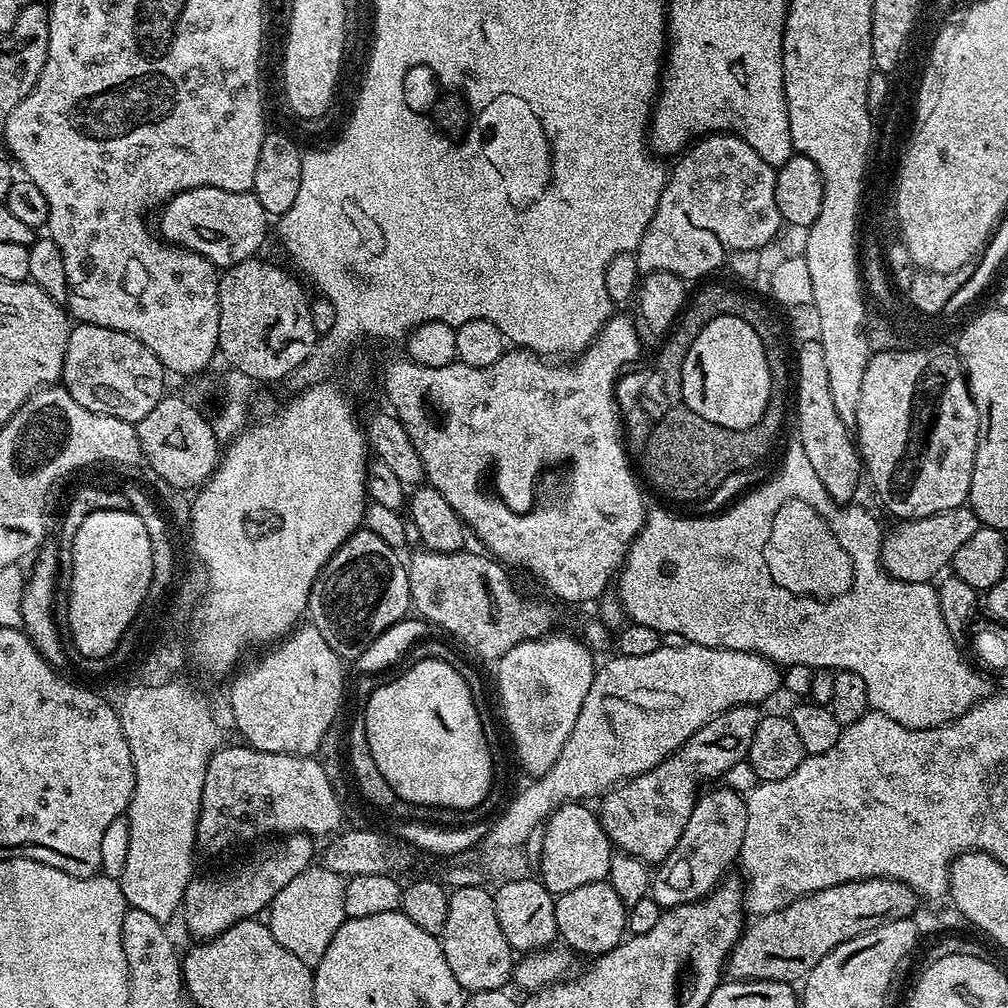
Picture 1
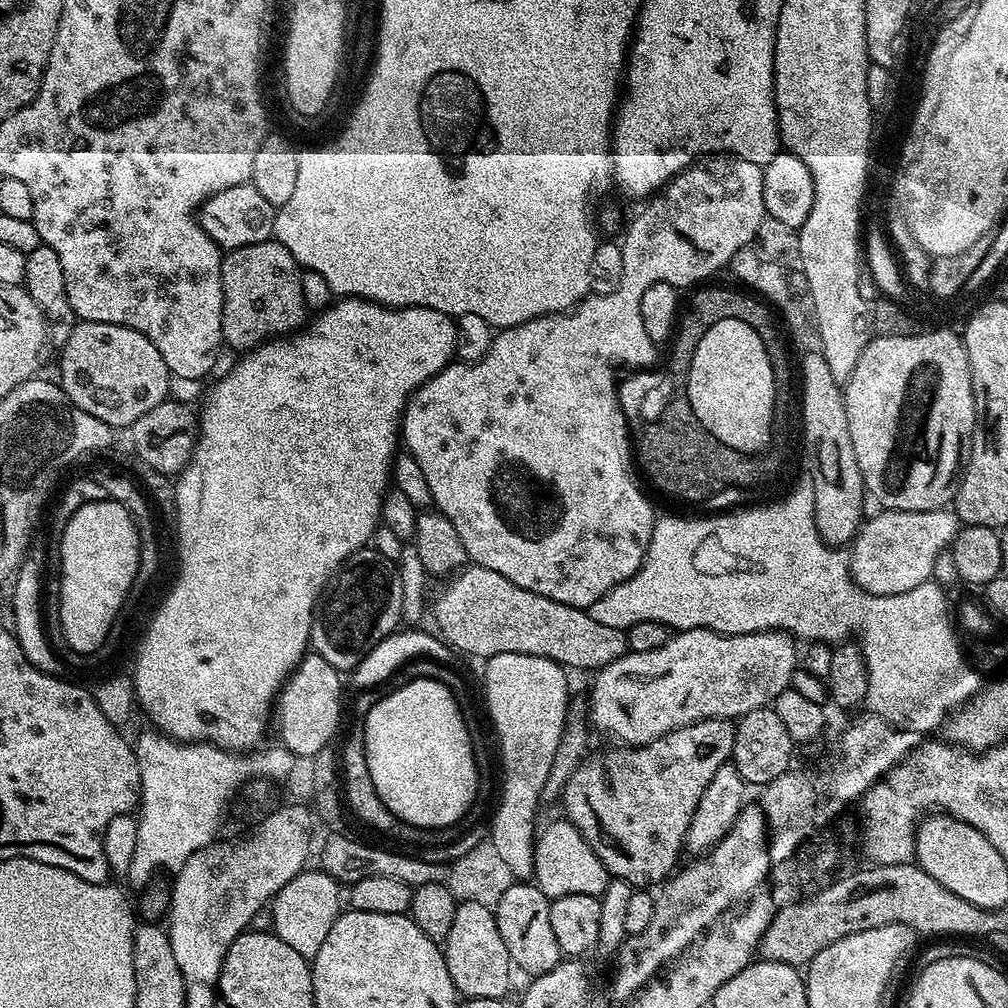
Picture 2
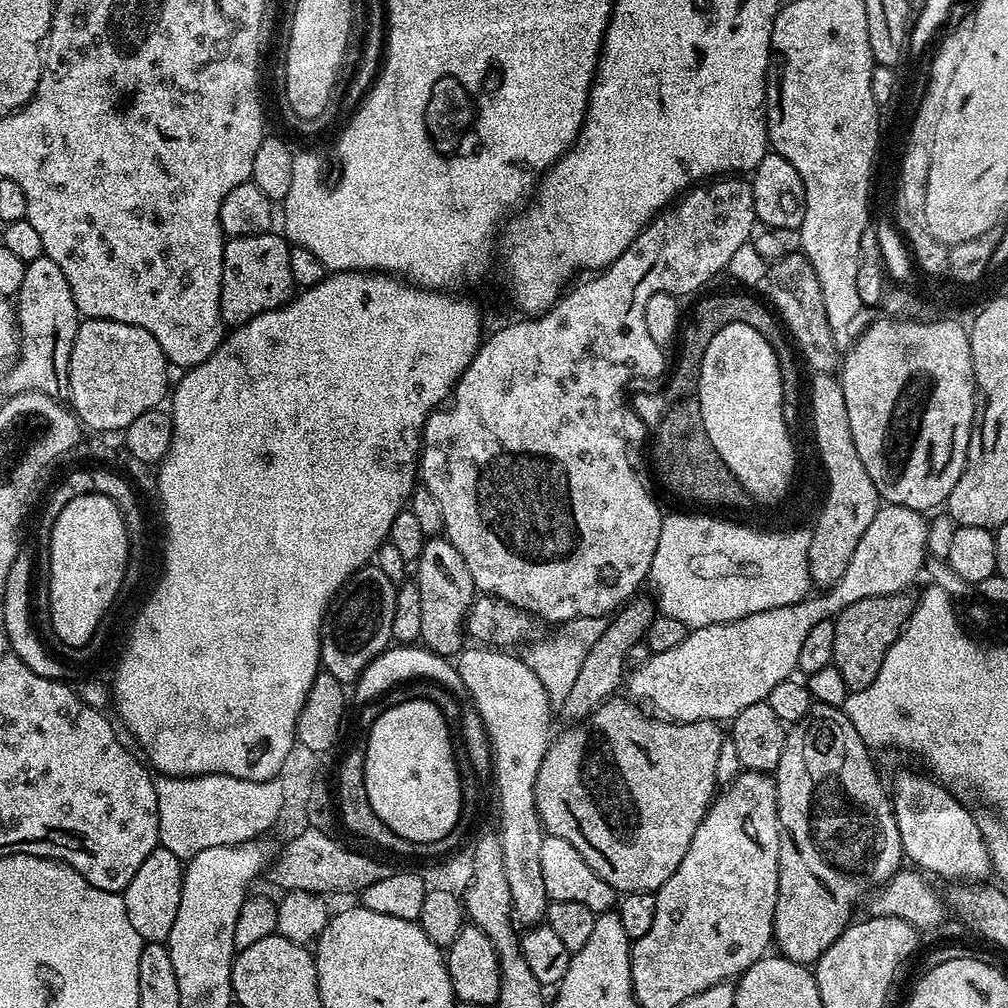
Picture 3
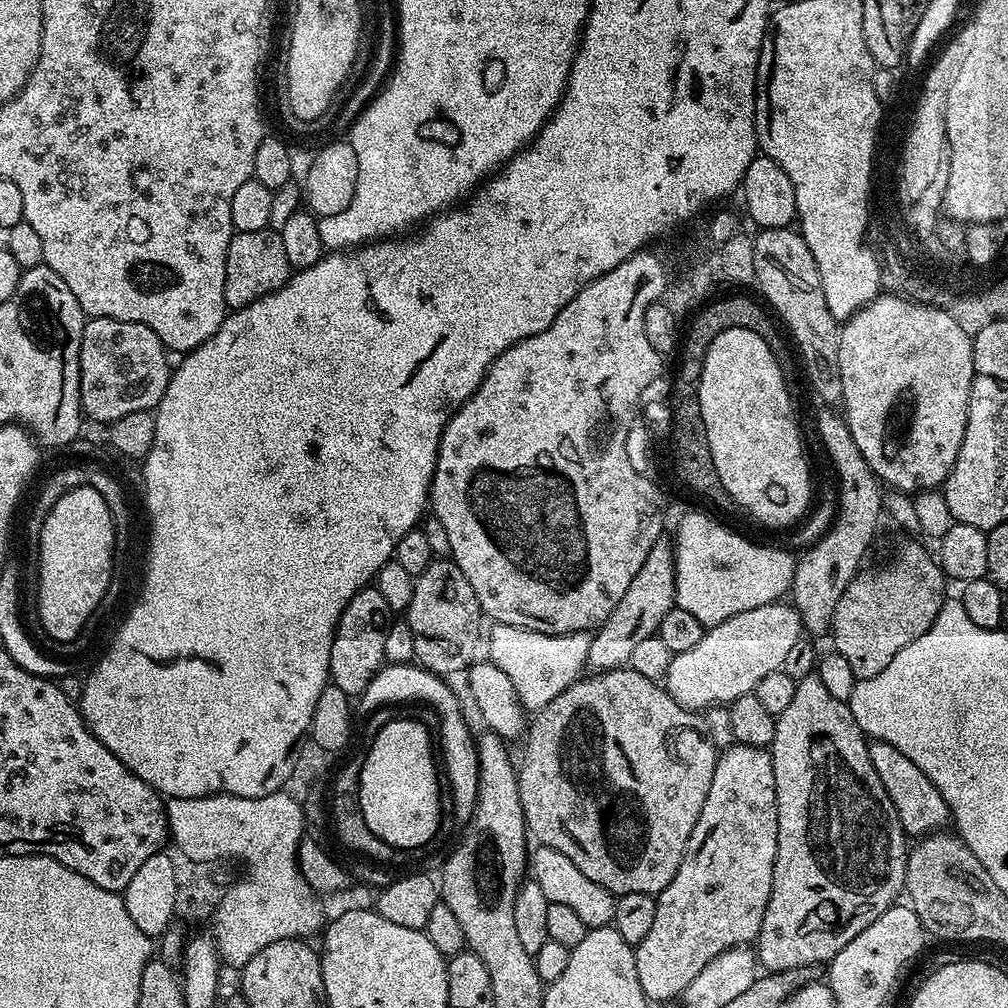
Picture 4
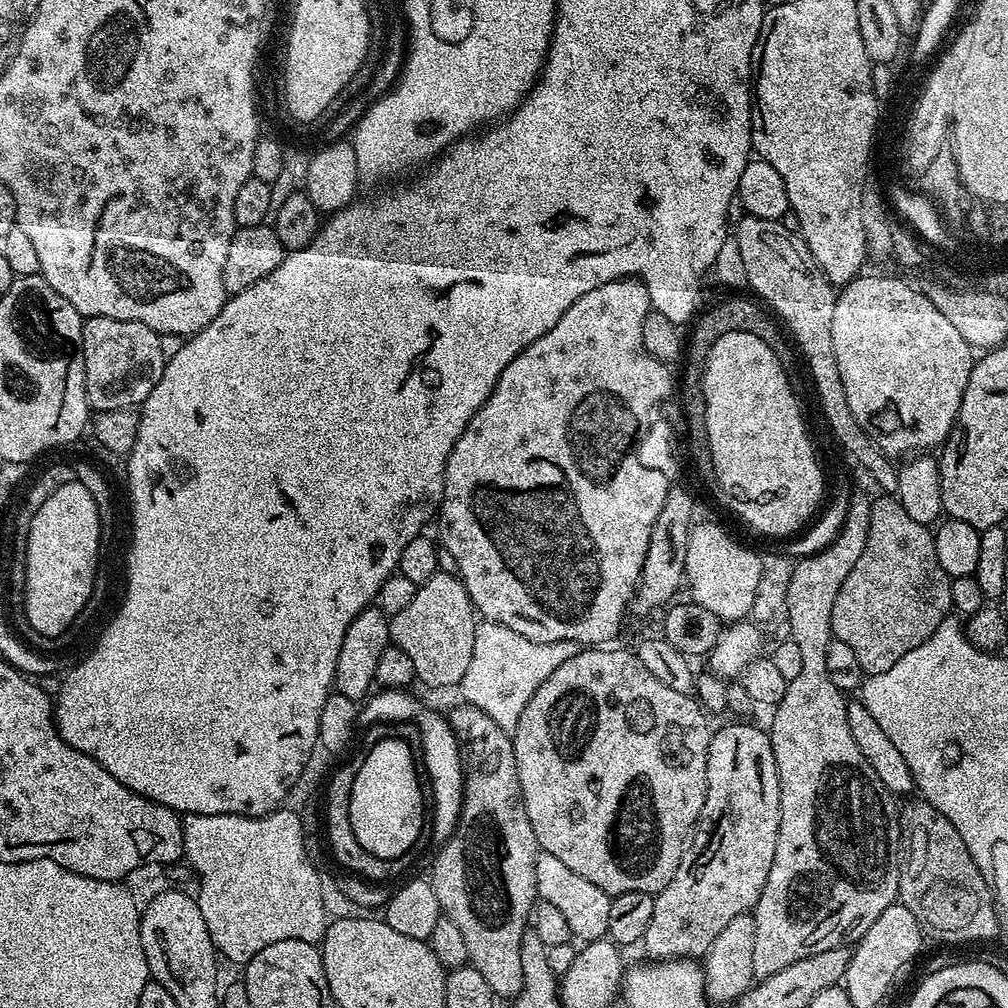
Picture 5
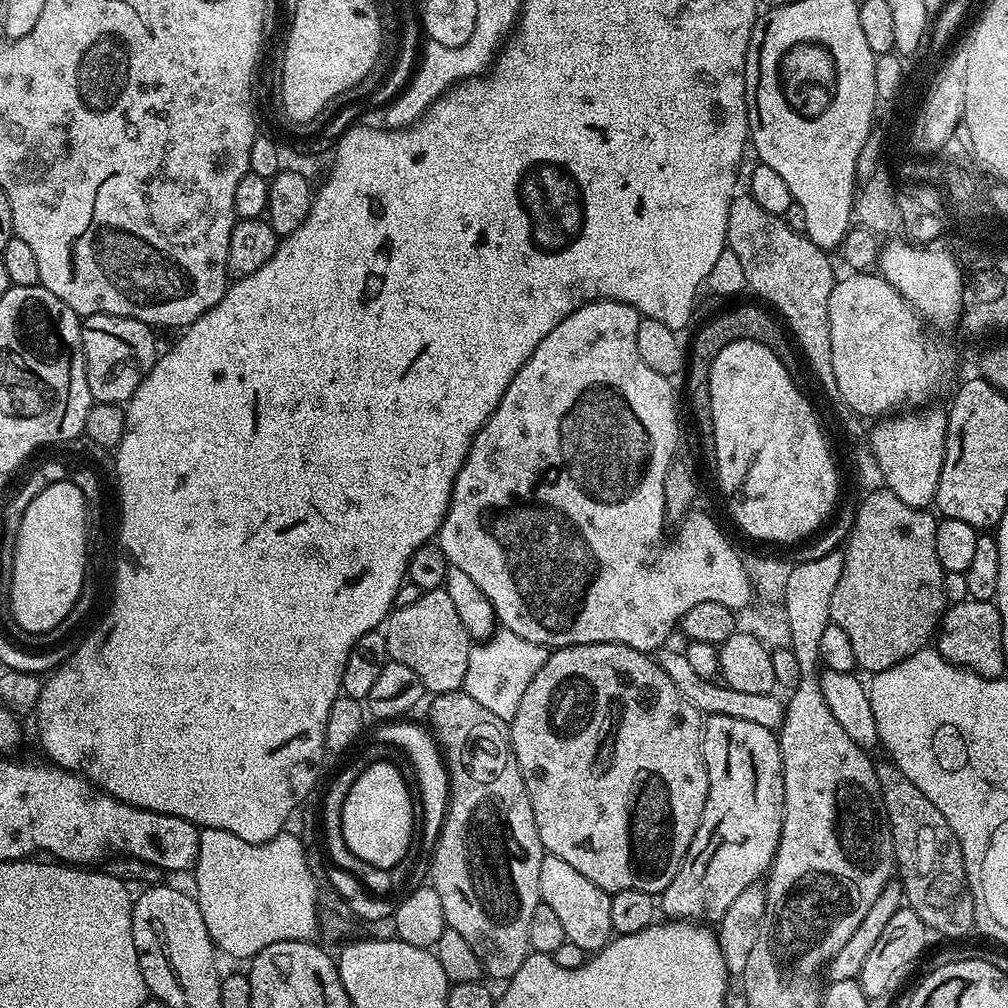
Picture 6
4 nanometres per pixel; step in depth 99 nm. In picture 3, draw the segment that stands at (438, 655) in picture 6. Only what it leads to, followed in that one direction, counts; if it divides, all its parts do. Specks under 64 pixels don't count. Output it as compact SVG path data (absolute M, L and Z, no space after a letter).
M446 538L425 539L422 554L414 561L414 572L415 568L414 582L418 586L422 610L420 640L423 647L439 656L455 657L465 647L468 607L478 595L474 578L470 578L470 570L466 570L462 554L458 554Z

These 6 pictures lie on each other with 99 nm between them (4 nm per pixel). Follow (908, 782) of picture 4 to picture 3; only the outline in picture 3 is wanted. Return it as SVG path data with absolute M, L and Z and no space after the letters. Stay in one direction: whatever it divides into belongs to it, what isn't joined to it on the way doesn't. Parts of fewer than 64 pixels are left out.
M900 772L890 783L890 799L892 813L898 822L902 850L909 861L912 859L917 864L913 864L917 869L925 873L933 872L934 875L948 880L947 882L984 882L993 875L992 859L988 853L988 843L984 840L981 821L972 817L971 810L960 801L963 799L955 791L949 790L931 775Z

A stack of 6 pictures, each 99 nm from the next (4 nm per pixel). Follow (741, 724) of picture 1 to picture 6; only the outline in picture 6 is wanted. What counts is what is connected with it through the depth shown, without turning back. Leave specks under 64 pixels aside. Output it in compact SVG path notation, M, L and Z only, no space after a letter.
M571 644L549 651L542 670L538 670L538 674L530 678L530 686L526 686L522 702L518 702L518 710L510 722L510 735L526 794L530 798L530 810L534 810L534 826L538 826L538 838L547 855L562 858L562 862L574 866L578 874L590 878L594 886L609 894L622 890L646 890L659 894L666 890L666 886L670 886L670 882L674 882L674 874L678 874L690 850L690 842L698 830L708 797L708 771L704 765L704 725L699 709L679 692L649 653L639 652L625 644Z

